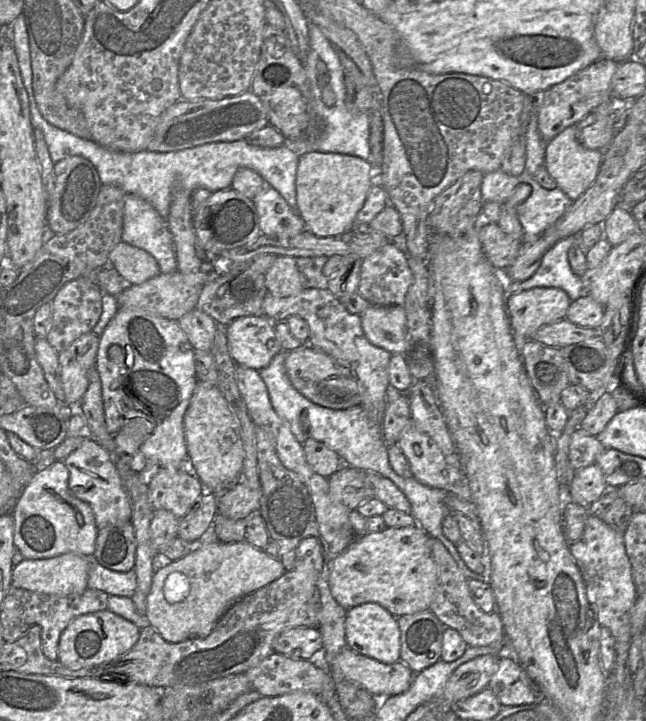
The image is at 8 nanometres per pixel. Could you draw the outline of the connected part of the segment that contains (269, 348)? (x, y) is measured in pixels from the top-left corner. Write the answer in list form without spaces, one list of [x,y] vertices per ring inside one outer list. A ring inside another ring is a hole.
[[[251,315],[226,326],[229,352],[236,365],[260,371],[270,364],[281,351],[274,325],[263,315]]]

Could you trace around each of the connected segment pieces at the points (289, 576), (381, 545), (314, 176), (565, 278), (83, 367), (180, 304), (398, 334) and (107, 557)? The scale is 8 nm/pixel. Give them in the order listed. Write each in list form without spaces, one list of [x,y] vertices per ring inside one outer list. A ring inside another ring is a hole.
[[[314,537],[305,538],[296,548],[294,569],[238,600],[225,612],[206,637],[194,637],[182,642],[171,643],[166,641],[152,626],[146,625],[140,630],[136,644],[127,653],[108,663],[85,669],[91,669],[95,673],[94,678],[139,683],[154,688],[199,684],[247,672],[273,653],[272,643],[283,631],[298,627],[317,628],[320,602],[316,583],[322,569],[323,555],[318,540]]]
[[[419,526],[386,528],[355,538],[348,548],[330,557],[329,588],[334,600],[346,610],[364,603],[376,603],[396,618],[428,610],[437,585],[437,567],[431,555],[430,536]]]
[[[318,151],[300,156],[296,174],[296,201],[306,229],[319,237],[337,236],[352,229],[355,216],[373,183],[373,166],[357,156]]]
[[[578,234],[567,236],[556,242],[540,259],[540,266],[528,279],[506,283],[508,296],[535,287],[556,287],[564,290],[571,301],[586,294],[587,280],[572,271],[568,251],[577,243]]]
[[[93,331],[76,339],[59,354],[65,405],[78,408],[89,385],[89,374],[96,366],[100,337]]]
[[[202,263],[200,272],[183,273],[178,269],[171,273],[159,273],[140,285],[127,286],[118,296],[118,308],[137,307],[161,317],[178,321],[195,309],[203,286],[214,276],[210,263]]]
[[[369,305],[360,318],[364,334],[371,344],[391,354],[404,355],[407,349],[407,318],[404,306]]]
[[[132,521],[104,527],[98,531],[94,559],[117,572],[134,570],[137,541]]]

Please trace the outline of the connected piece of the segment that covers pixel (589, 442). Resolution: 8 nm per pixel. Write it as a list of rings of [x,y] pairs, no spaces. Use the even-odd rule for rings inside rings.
[[[579,427],[572,433],[569,444],[569,460],[577,471],[595,463],[606,448],[597,439]]]

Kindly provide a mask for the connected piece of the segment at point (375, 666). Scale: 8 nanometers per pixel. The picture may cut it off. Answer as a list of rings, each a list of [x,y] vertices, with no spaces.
[[[347,646],[335,658],[335,665],[348,680],[376,698],[400,695],[414,679],[414,673],[402,662],[384,664]]]

